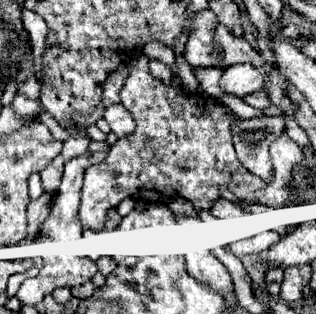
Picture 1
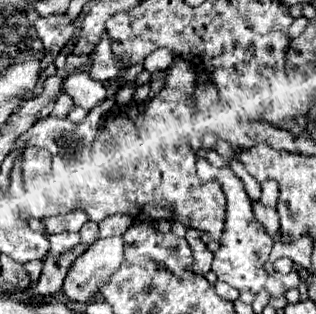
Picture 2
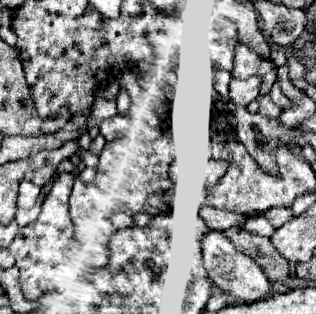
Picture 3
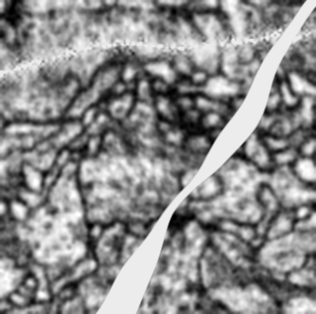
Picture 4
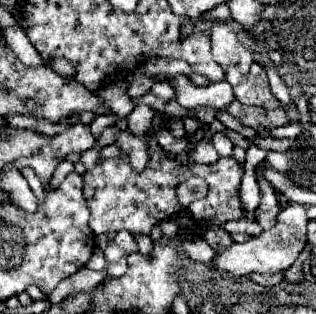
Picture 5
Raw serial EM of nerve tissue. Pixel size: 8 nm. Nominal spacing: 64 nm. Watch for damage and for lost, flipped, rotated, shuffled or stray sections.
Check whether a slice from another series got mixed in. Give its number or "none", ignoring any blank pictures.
none

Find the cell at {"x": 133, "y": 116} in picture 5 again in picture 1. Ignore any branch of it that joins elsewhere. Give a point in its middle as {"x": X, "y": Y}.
{"x": 122, "y": 124}

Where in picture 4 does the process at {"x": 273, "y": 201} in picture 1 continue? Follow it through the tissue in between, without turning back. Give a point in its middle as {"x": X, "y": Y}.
{"x": 134, "y": 179}

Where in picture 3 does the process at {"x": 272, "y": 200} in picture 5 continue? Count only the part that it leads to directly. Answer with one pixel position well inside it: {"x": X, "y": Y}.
{"x": 276, "y": 217}

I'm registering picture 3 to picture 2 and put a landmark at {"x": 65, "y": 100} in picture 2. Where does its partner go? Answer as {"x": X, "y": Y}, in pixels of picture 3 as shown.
{"x": 264, "y": 97}

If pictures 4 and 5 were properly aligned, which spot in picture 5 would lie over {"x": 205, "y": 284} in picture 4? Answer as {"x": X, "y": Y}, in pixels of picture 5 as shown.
{"x": 196, "y": 283}

